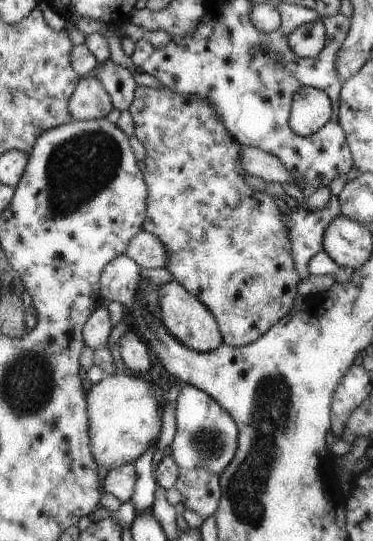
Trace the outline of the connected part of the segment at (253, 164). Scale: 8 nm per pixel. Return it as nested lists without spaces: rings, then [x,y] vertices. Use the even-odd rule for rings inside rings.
[[[242,145],[241,165],[247,171],[247,175],[260,177],[267,183],[273,182],[281,185],[294,183],[299,187],[299,183],[289,175],[281,159],[261,149]]]

